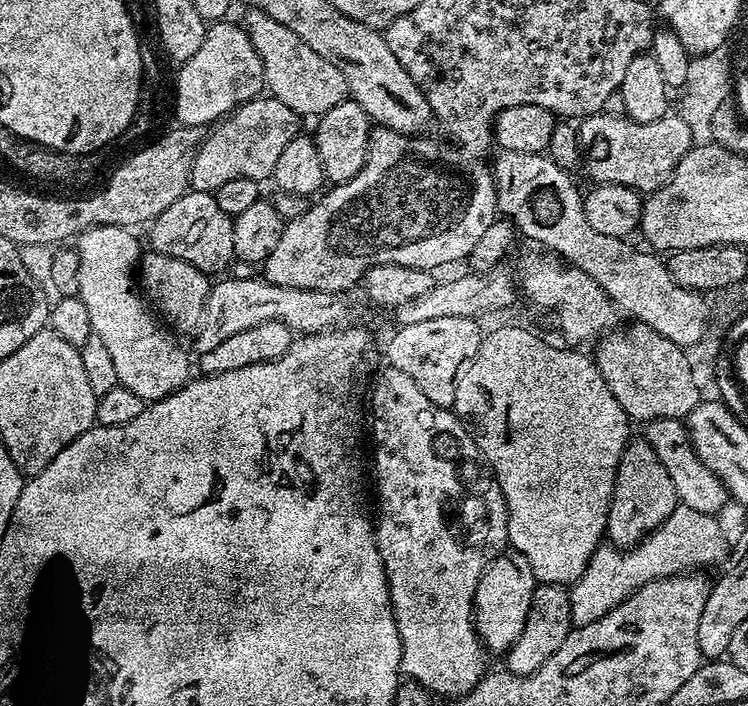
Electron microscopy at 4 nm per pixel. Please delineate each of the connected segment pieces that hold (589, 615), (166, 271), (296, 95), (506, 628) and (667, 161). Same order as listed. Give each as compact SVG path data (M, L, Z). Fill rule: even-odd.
M678 506L662 526L658 526L654 531L649 532L642 543L636 545L631 550L624 550L615 546L601 546L597 548L596 553L590 558L584 573L579 576L575 584L571 585L570 595L572 605L570 614L572 615L573 625L579 626L598 622L614 606L618 606L630 593L642 587L646 582L657 580L663 576L679 576L682 572L691 572L693 570L707 569L707 564L716 564L725 559L726 548L724 552L724 532L720 529L719 519L716 516L707 516L698 510Z
M148 250L140 258L138 284L147 303L155 309L165 325L171 326L177 333L188 332L188 334L195 333L199 328L210 287L210 280L205 272L190 266L190 262L182 262L178 258L170 258L166 254Z
M249 7L247 11L242 19L242 27L258 52L264 83L275 100L290 106L298 117L319 118L326 114L326 110L334 110L338 102L349 99L346 78L342 78L342 70L338 70L334 62L326 62L326 58L310 50L310 46L306 46L306 42L302 42L294 30L282 26L282 22L274 22L274 18L260 8Z
M514 550L501 552L486 566L486 570L476 587L476 597L472 602L472 611L476 622L476 634L489 653L507 653L508 647L518 638L518 634L522 634L522 626L526 626L526 614L530 610L532 595L537 586L538 581L534 570L530 570L530 562L526 562L526 558L522 558L522 554L518 554Z
M608 110L594 116L583 117L578 124L579 141L583 163L588 163L588 176L596 184L630 186L641 194L651 194L661 188L672 177L672 172L682 158L694 147L690 126L679 114L658 118L658 122L634 122L623 114L611 116Z

